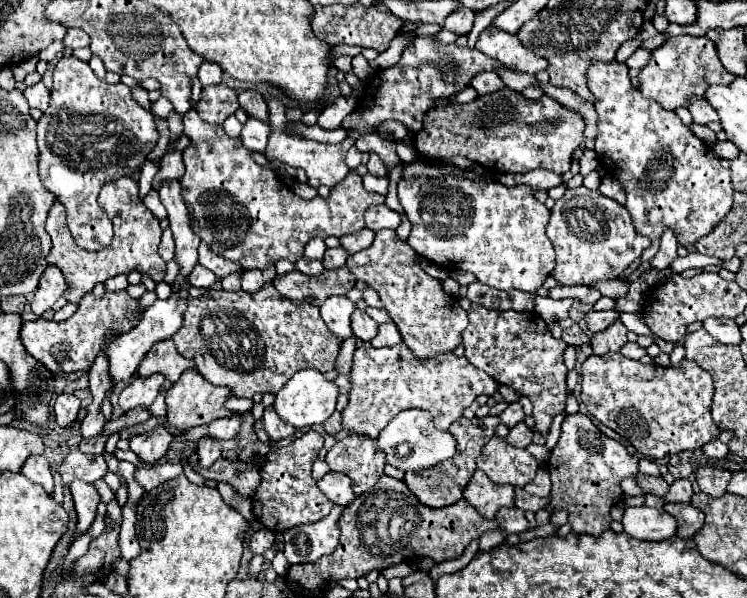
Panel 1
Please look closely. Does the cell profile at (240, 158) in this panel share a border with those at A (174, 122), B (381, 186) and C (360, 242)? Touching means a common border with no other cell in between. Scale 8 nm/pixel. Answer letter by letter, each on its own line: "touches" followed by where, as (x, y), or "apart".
A: touches (182, 125)
B: touches (367, 189)
C: touches (352, 233)

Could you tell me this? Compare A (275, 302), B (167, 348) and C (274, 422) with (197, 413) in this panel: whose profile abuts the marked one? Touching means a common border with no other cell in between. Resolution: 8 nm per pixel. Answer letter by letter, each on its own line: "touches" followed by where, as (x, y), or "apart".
A: touches (211, 382)
B: touches (182, 373)
C: apart

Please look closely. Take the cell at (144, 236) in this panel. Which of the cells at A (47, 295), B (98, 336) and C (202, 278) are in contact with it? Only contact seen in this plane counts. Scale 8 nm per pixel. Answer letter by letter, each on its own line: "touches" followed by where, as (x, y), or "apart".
A: touches (63, 277)
B: touches (83, 296)
C: apart

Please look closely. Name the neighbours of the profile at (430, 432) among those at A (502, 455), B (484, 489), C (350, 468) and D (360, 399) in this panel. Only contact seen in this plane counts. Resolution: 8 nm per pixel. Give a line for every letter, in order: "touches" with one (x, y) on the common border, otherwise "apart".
A: apart
B: apart
C: touches (382, 451)
D: touches (415, 408)

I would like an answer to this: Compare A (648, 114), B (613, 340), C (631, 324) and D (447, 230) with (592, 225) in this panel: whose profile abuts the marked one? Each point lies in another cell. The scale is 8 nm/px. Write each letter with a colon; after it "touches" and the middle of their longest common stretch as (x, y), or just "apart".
A: touches (633, 225)
B: apart
C: apart
D: touches (550, 242)

